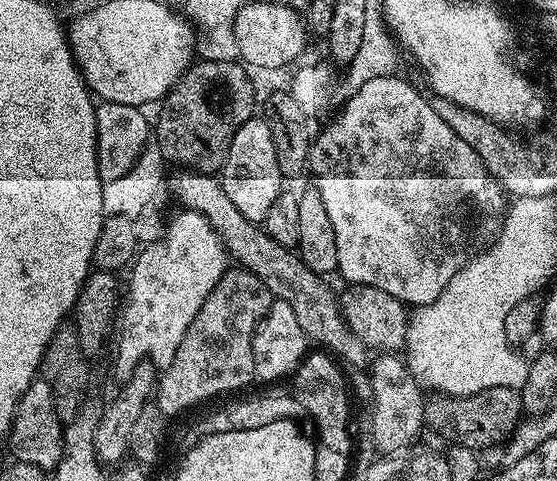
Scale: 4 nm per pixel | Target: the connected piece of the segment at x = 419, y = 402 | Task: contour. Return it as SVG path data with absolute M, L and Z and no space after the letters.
M394 353L375 354L368 367L368 376L370 403L374 407L370 415L370 431L374 434L374 443L382 453L405 452L411 446L409 443L424 431L426 399L423 388L411 373L407 360Z

